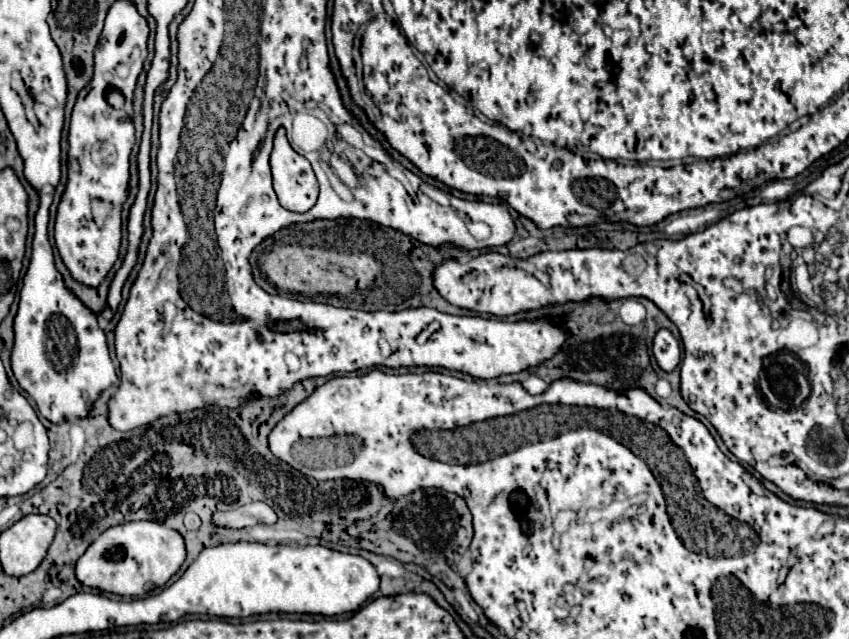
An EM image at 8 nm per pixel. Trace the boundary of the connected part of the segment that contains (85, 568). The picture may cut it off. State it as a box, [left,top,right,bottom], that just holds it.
[76,521,186,597]

